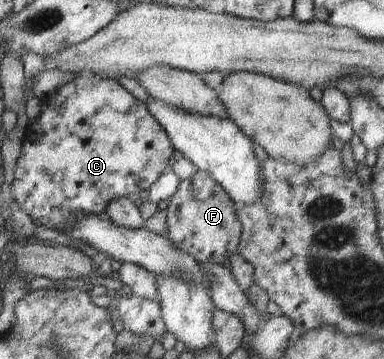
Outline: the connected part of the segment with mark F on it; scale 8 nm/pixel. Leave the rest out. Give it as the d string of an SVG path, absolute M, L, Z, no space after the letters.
M198 170L190 178L182 180L176 194L170 199L167 210L167 235L177 247L191 254L197 261L227 265L229 257L238 253L243 226L238 218L237 203L208 171Z

